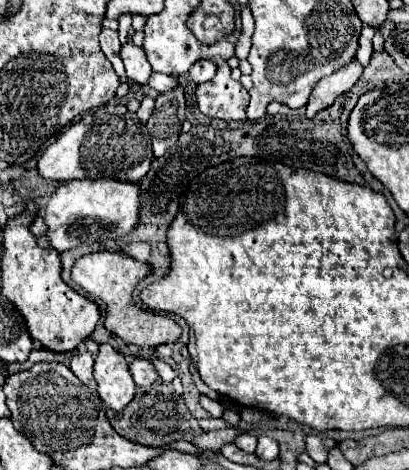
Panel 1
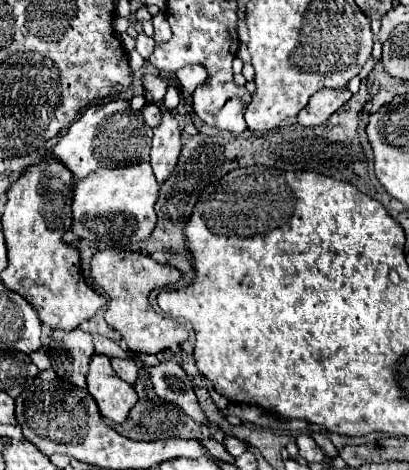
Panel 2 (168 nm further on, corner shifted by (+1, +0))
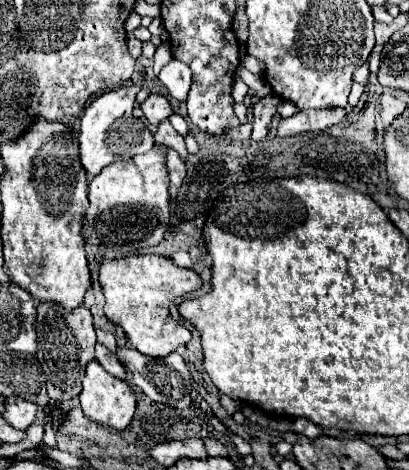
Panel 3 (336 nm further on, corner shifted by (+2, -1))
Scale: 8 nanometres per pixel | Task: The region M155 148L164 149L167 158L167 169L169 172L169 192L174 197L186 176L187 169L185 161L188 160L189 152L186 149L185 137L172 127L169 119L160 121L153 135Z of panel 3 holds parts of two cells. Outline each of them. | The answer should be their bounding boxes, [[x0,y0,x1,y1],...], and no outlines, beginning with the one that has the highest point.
[[153,119,189,161],[155,145,187,197]]

